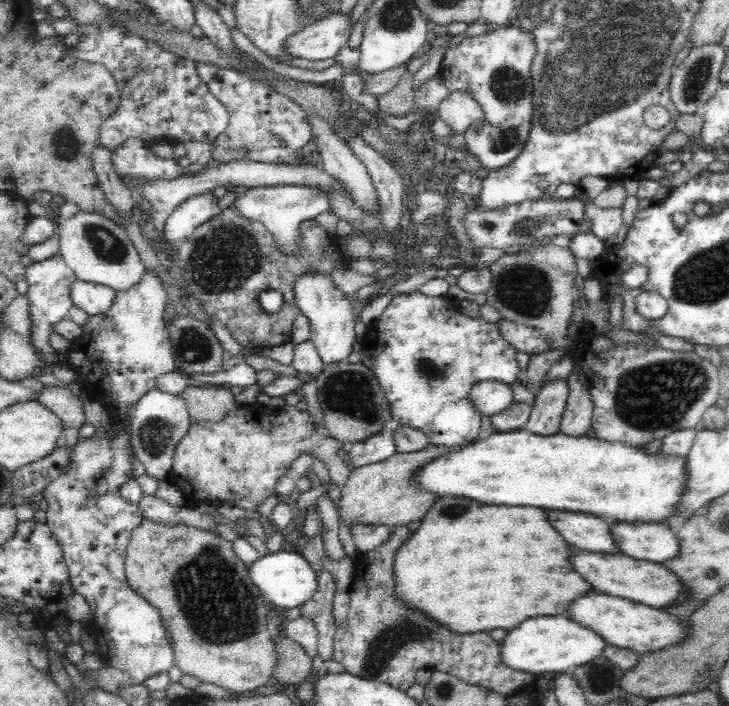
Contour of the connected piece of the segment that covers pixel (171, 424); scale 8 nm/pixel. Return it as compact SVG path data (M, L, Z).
M157 389L146 392L131 414L133 454L145 466L148 476L166 480L178 443L191 428L189 410L180 395L169 394Z

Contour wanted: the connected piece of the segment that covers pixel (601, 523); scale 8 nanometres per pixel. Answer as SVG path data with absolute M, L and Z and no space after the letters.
M550 509L543 510L543 512L546 513L549 520L554 520L554 528L558 528L558 532L562 534L562 538L568 544L574 544L576 548L598 552L602 555L617 555L619 553L617 544L614 543L613 535L610 532L610 524L599 516L580 512L551 511Z

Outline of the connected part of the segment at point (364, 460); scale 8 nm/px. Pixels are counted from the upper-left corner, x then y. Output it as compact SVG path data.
M387 423L379 434L370 439L350 444L347 460L360 468L360 466L382 462L390 458L397 450L393 438L396 427L393 423Z

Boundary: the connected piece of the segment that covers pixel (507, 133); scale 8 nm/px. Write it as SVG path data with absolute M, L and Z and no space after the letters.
M519 23L504 28L472 31L472 38L464 38L456 48L446 51L441 61L442 82L449 92L470 93L481 104L483 120L468 127L463 135L469 153L488 169L504 168L527 145L534 124L534 85L531 64L535 57L534 34Z

